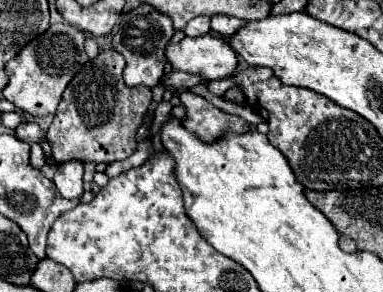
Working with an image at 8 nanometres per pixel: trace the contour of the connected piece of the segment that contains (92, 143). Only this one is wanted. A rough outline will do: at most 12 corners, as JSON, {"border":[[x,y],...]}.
{"border":[[103,50],[73,76],[45,136],[57,162],[135,152],[151,88]]}

